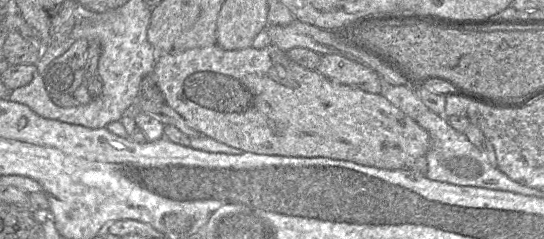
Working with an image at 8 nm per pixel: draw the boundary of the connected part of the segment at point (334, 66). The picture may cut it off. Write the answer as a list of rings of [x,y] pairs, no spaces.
[[[323,55],[316,70],[340,84],[357,87],[365,92],[380,94],[380,79],[371,68],[347,57]]]

